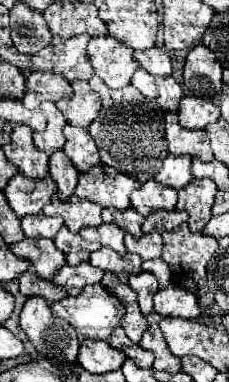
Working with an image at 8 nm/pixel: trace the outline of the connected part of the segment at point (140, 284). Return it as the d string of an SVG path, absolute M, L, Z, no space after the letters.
M147 271L131 275L129 277L129 287L137 293L137 303L141 307L141 313L147 317L153 311L153 295L159 289L157 281L155 281L155 275L147 273Z

